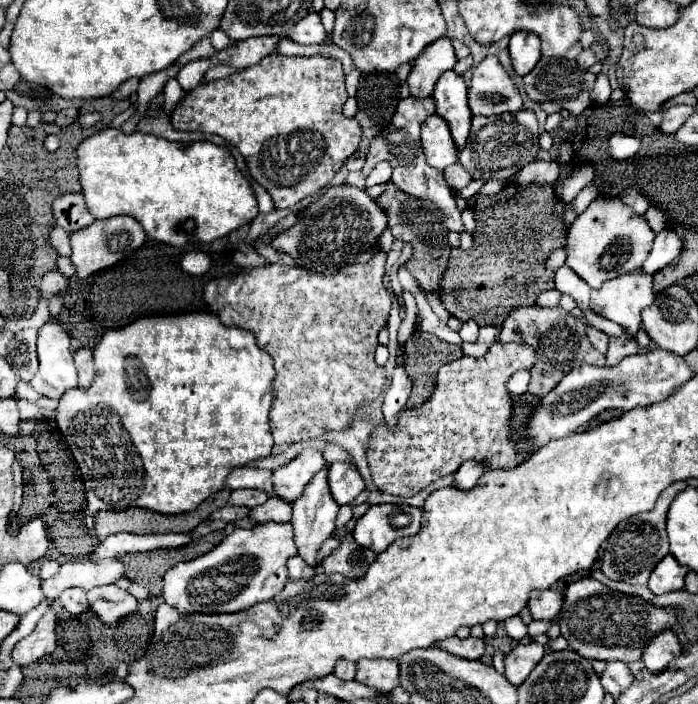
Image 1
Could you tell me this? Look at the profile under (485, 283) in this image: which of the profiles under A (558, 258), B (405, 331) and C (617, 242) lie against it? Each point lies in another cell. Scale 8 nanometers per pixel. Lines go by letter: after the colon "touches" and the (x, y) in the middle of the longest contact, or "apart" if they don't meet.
A: touches (548, 258)
B: apart
C: touches (565, 237)

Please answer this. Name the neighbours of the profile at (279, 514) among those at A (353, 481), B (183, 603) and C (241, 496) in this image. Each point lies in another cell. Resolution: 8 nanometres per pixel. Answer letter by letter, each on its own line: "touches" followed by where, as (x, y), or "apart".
A: apart
B: touches (274, 521)
C: touches (260, 504)

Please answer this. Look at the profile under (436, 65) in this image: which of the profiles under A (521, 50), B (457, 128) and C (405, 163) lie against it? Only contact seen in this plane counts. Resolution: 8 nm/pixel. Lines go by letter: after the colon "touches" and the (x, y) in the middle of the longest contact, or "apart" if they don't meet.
A: apart
B: touches (438, 78)
C: touches (419, 98)

